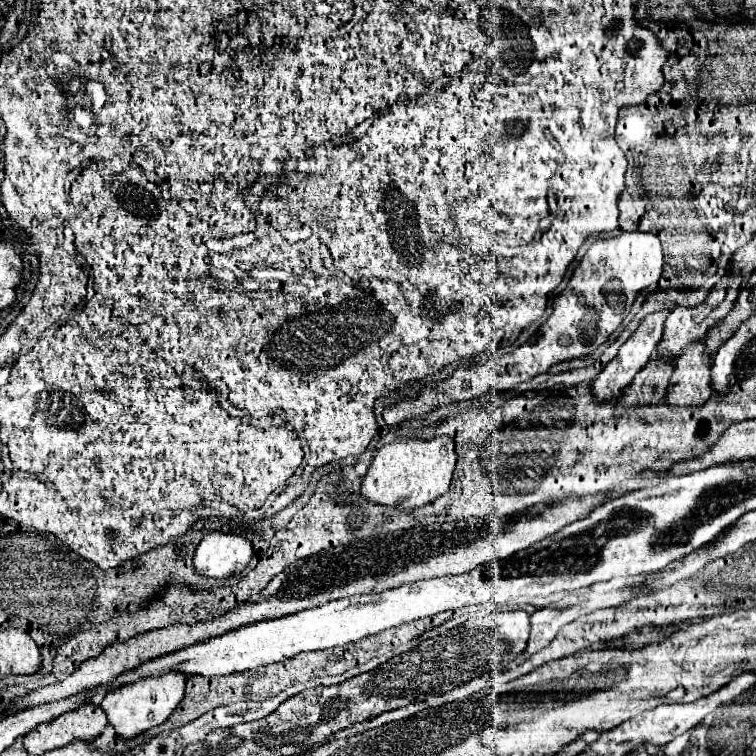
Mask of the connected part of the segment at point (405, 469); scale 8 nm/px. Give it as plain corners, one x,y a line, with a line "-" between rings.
437,435
433,439
397,439
377,449
371,467
361,483
361,493
375,503
399,505
401,509
421,507
449,489
455,469
457,453
455,441
449,435

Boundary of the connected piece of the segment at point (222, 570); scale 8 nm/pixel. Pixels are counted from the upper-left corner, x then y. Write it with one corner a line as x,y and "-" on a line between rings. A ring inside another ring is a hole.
209,531
199,543
193,563
197,573
225,579
243,571
253,557
253,543
231,531

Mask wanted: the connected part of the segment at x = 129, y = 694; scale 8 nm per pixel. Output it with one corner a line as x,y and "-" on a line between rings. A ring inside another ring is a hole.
169,671
169,673
145,677
141,681
135,681
135,683
129,683
129,685
121,685
121,687
109,691
105,695
101,707
105,709
107,719
115,727
117,735
129,739
133,735
139,735
139,733
147,731
147,729
163,723
173,713
173,709
183,699
185,681
187,681
187,675
179,673
179,671

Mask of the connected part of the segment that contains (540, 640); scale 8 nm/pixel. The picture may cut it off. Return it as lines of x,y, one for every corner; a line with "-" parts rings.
545,607
545,609
535,611
531,615
531,635
529,635
527,647
519,655
519,659
527,661
531,655
535,655
543,647
547,647
563,625
575,621
581,615
585,615
585,611
577,609
577,607
563,607
563,609

